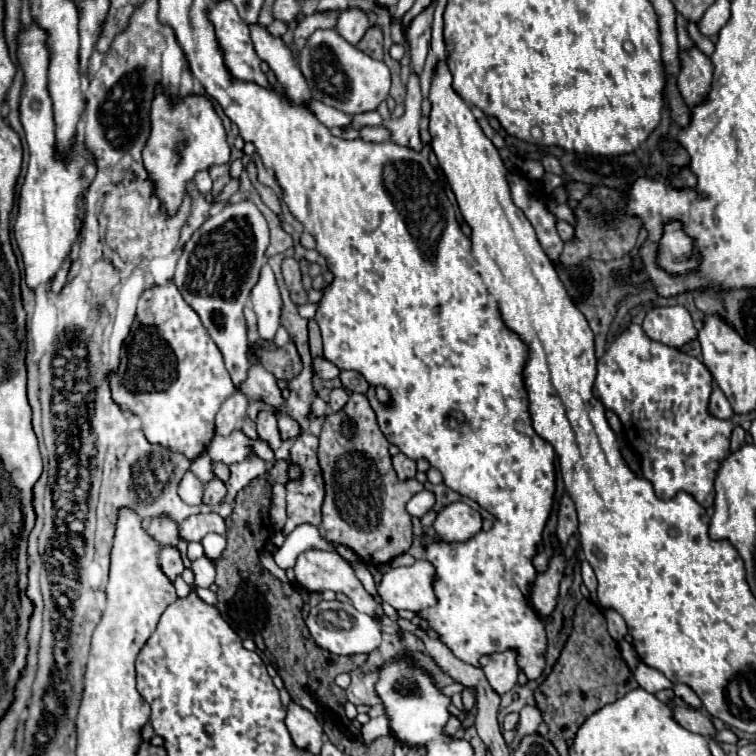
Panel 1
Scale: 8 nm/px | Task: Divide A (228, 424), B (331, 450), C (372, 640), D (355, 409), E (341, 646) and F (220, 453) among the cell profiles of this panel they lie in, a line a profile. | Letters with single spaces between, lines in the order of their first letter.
A
B D
C E
F

